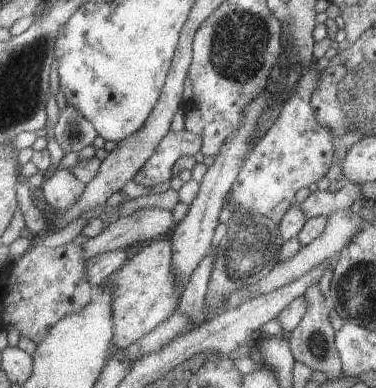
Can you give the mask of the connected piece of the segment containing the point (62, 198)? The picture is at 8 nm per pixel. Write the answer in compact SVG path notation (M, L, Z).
M58 170L43 183L42 194L56 211L72 207L84 193L85 185L68 170Z

